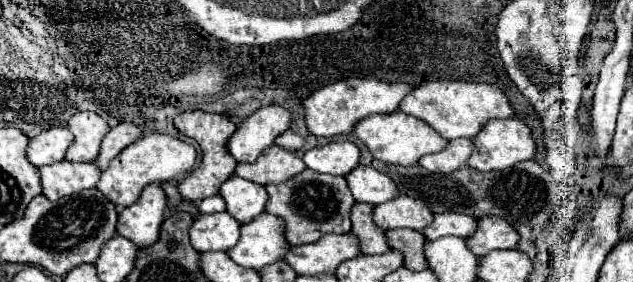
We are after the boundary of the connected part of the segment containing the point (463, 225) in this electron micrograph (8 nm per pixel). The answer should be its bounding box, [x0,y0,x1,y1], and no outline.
[423,214,475,240]

